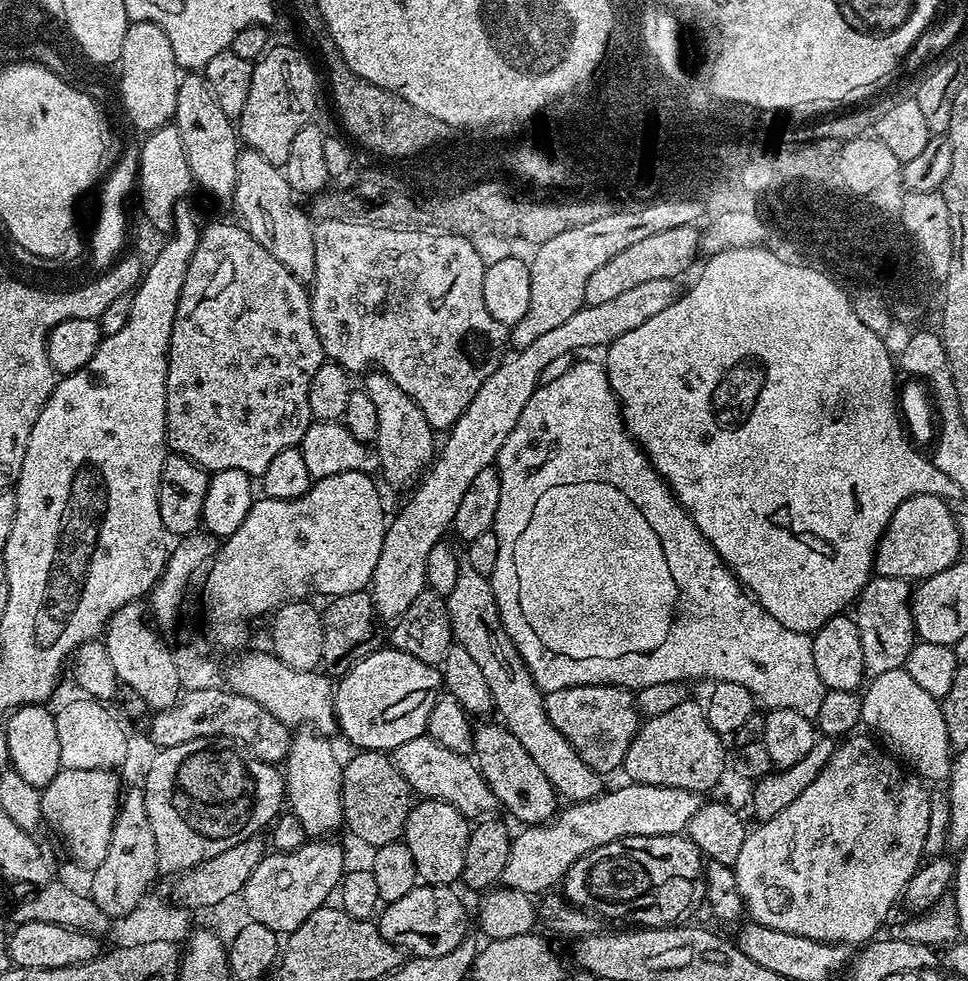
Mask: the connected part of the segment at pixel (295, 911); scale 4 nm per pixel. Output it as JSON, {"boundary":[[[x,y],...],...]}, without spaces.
{"boundary":[[[310,840],[296,851],[270,852],[261,857],[254,872],[247,879],[241,892],[248,914],[253,923],[266,926],[277,934],[293,932],[314,912],[323,907],[329,900],[328,896],[339,887],[346,870],[344,854],[332,840]]]}

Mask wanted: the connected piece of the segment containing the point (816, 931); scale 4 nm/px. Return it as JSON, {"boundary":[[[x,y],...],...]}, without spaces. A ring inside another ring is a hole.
{"boundary":[[[853,734],[843,741],[834,751],[832,757],[826,762],[826,766],[786,806],[786,810],[781,810],[779,814],[774,814],[774,818],[757,823],[748,833],[746,842],[742,842],[742,850],[738,854],[734,865],[735,876],[737,880],[738,894],[744,901],[744,907],[747,915],[753,921],[767,928],[782,930],[786,934],[798,934],[802,938],[810,938],[818,942],[827,944],[846,944],[849,946],[863,946],[877,935],[876,932],[884,924],[884,919],[892,912],[892,907],[898,904],[903,897],[904,888],[910,882],[910,878],[920,869],[922,861],[925,859],[924,839],[926,830],[930,830],[930,810],[932,809],[933,797],[928,796],[925,781],[917,776],[915,772],[909,770],[901,761],[893,758],[875,739],[867,735]]]}

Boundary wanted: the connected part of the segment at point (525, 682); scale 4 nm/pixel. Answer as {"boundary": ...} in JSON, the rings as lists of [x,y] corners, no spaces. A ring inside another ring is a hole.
{"boundary":[[[461,563],[458,582],[446,599],[455,643],[460,644],[462,650],[467,650],[474,657],[474,662],[478,662],[490,686],[495,715],[500,715],[501,717],[497,717],[504,727],[510,730],[510,734],[514,734],[514,738],[518,738],[518,742],[522,742],[522,746],[526,746],[526,754],[530,754],[530,758],[538,762],[542,774],[546,774],[553,789],[563,799],[565,796],[565,801],[568,802],[593,800],[605,791],[605,777],[595,772],[586,762],[582,762],[582,758],[576,753],[574,746],[570,746],[562,730],[558,730],[554,722],[550,722],[544,705],[545,693],[541,692],[534,682],[522,654],[518,654],[510,634],[506,634],[502,626],[491,579],[478,574],[474,566]]]}

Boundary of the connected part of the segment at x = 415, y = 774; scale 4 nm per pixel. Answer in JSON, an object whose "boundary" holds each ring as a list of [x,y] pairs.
{"boundary":[[[427,734],[410,738],[410,742],[402,742],[402,746],[393,748],[390,755],[402,778],[406,778],[417,797],[446,802],[469,818],[484,818],[495,813],[492,811],[497,811],[496,795],[482,778],[475,763],[468,756],[458,754],[454,750],[446,750],[446,746],[434,742]]]}

